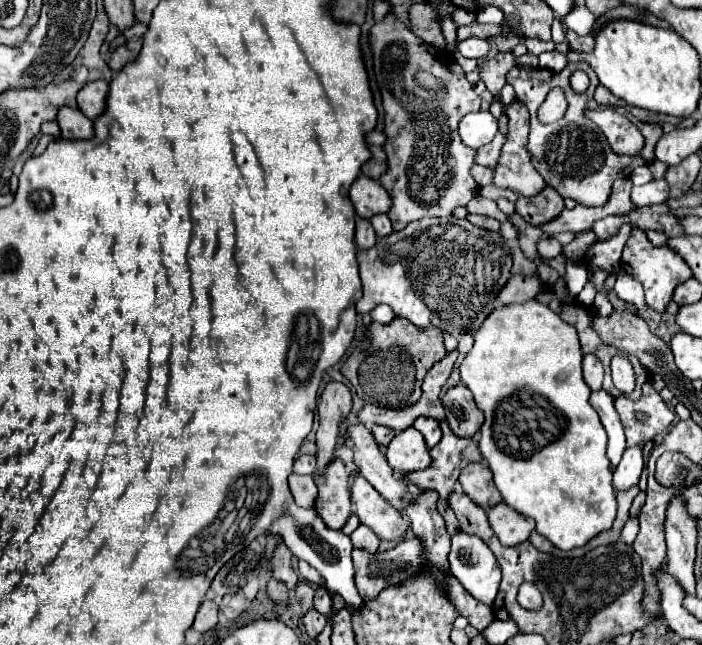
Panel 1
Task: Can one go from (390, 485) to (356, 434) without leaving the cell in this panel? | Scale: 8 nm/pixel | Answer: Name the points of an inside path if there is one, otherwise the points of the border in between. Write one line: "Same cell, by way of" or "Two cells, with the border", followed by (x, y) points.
Same cell, by way of (376, 465)

